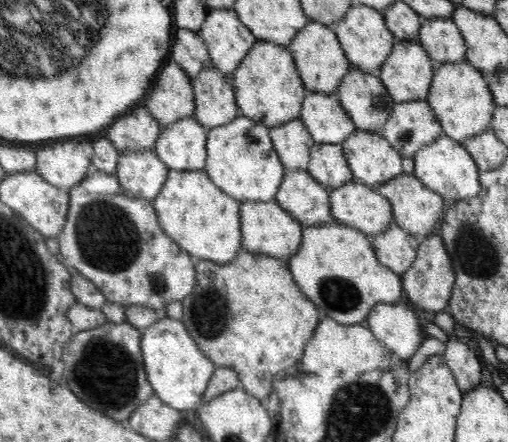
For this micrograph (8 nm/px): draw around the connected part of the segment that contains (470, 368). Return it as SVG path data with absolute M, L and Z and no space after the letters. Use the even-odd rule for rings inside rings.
M451 338L444 351L445 361L456 377L456 384L462 393L469 393L483 381L481 358L471 348L459 340Z

